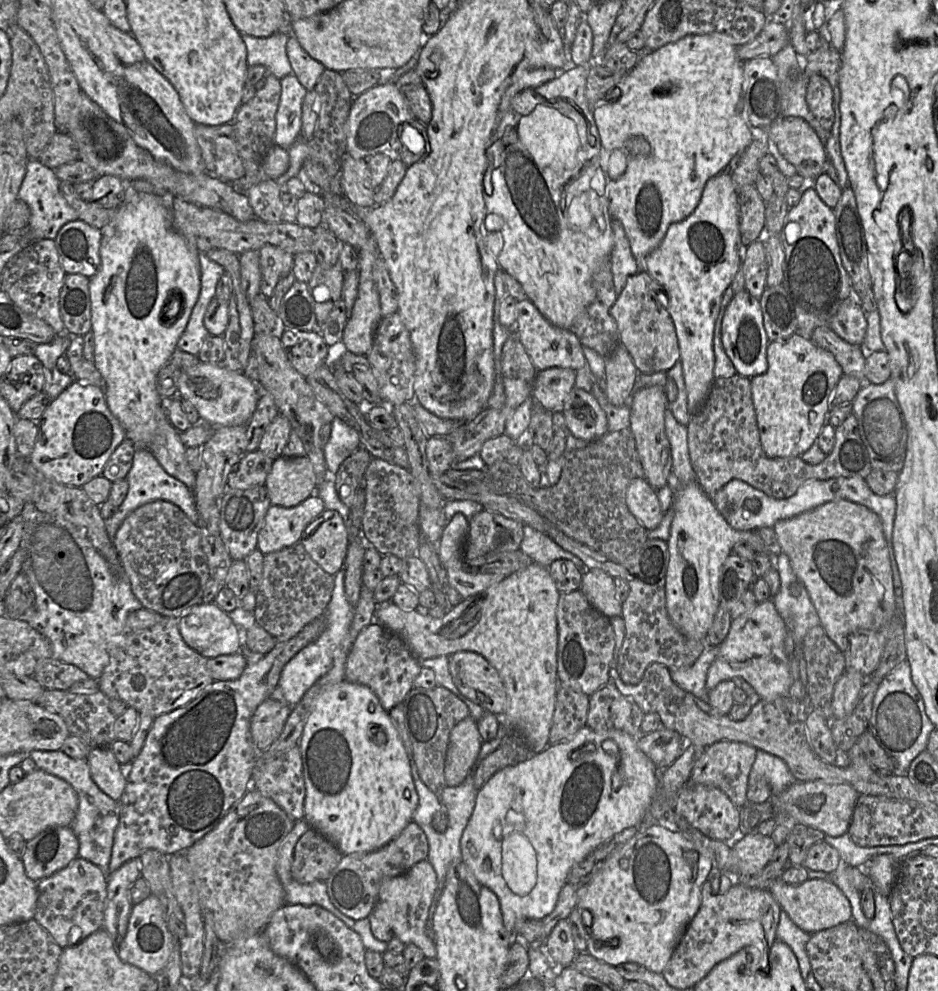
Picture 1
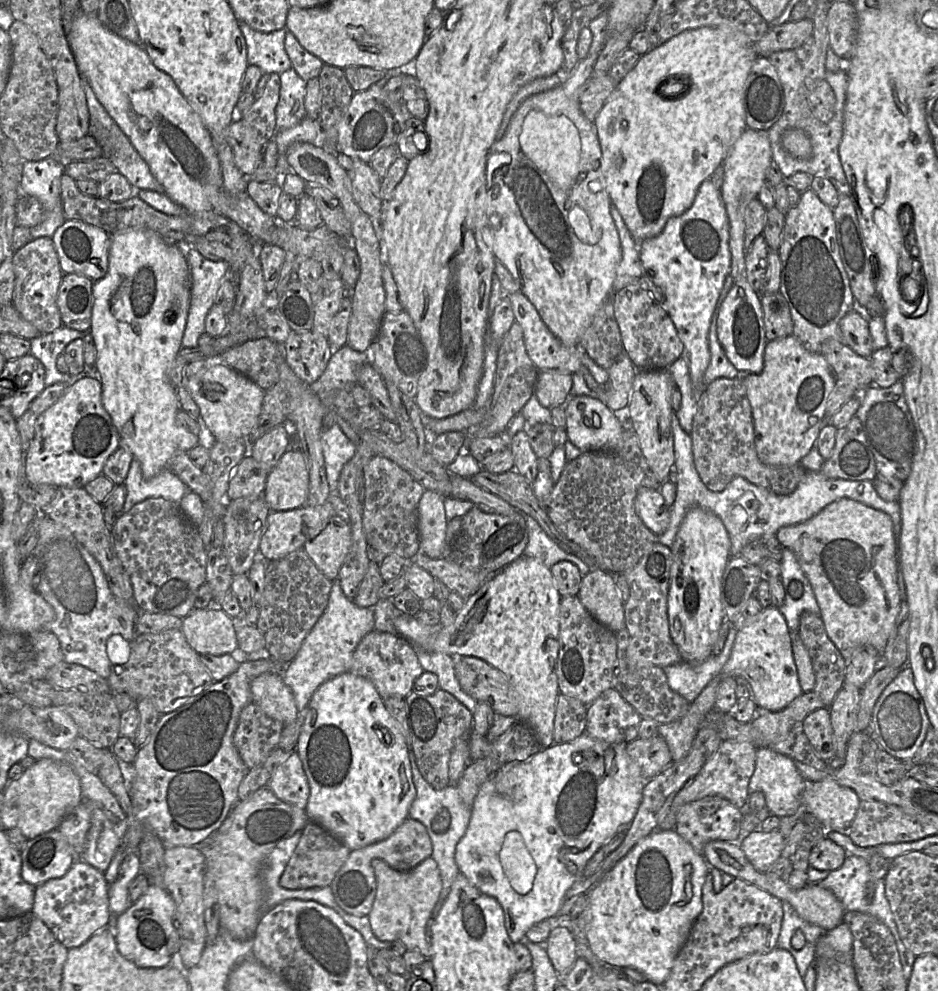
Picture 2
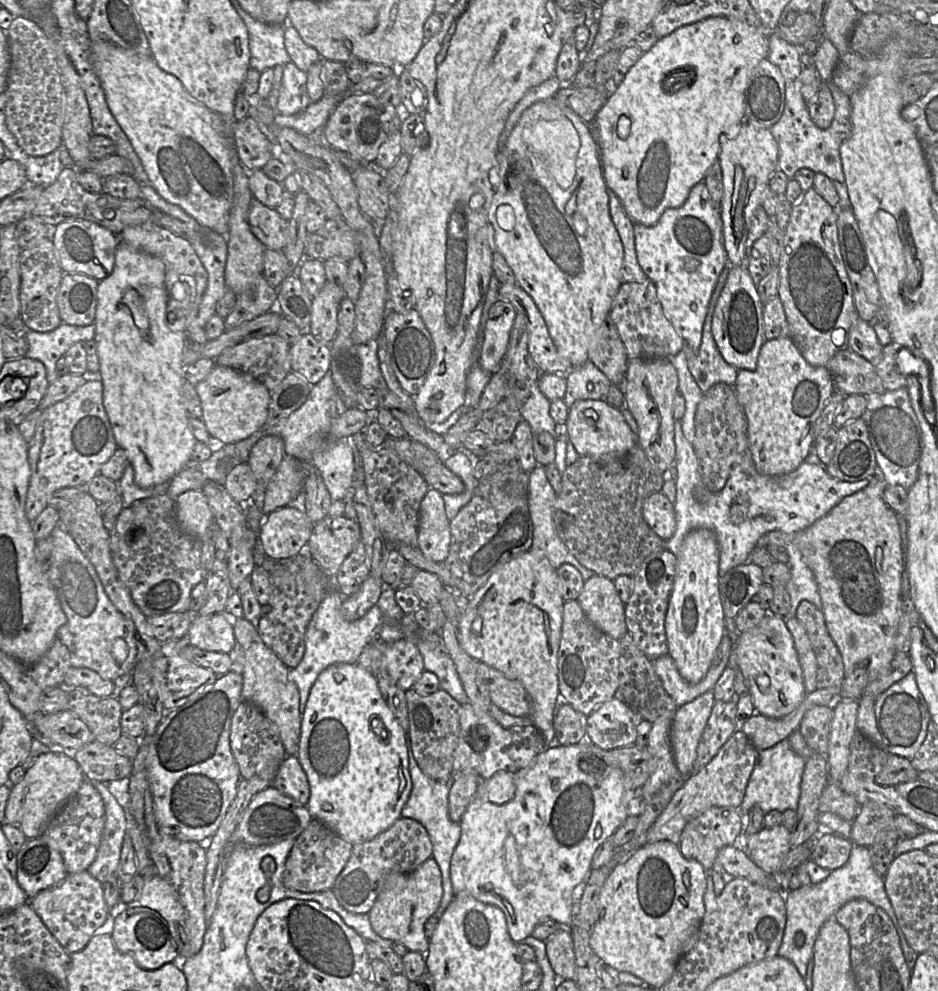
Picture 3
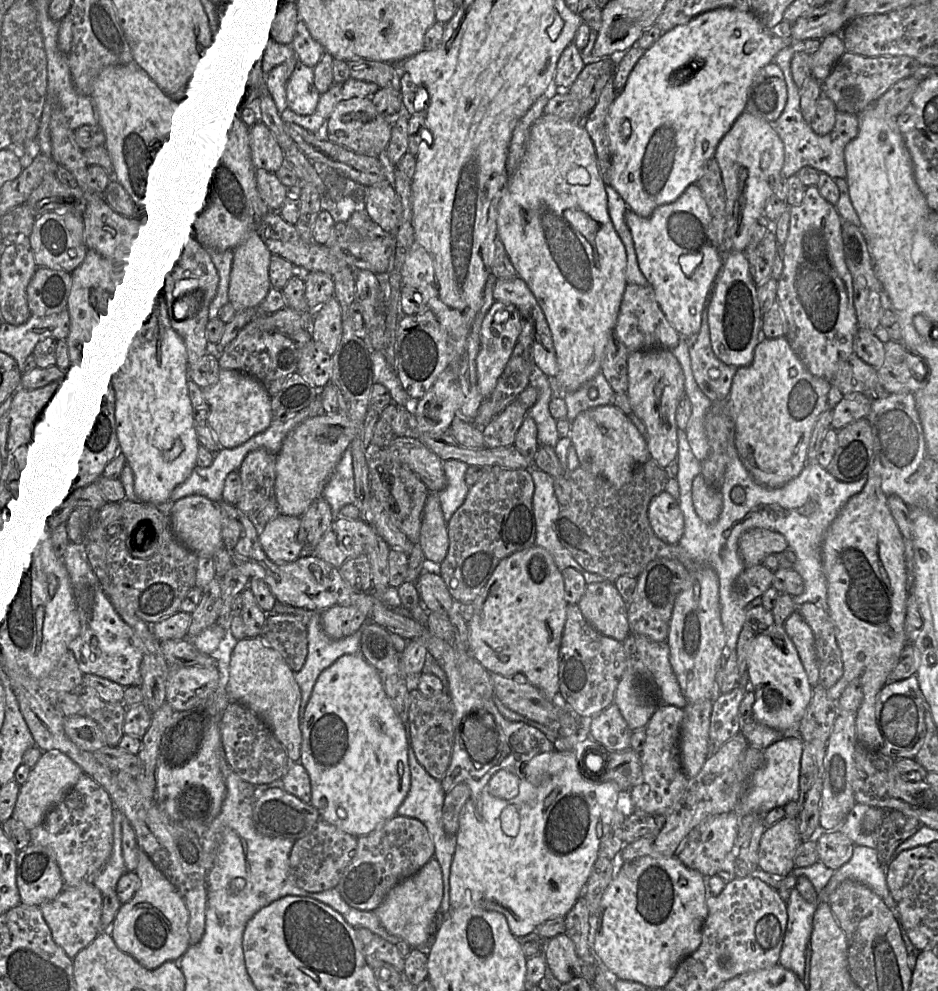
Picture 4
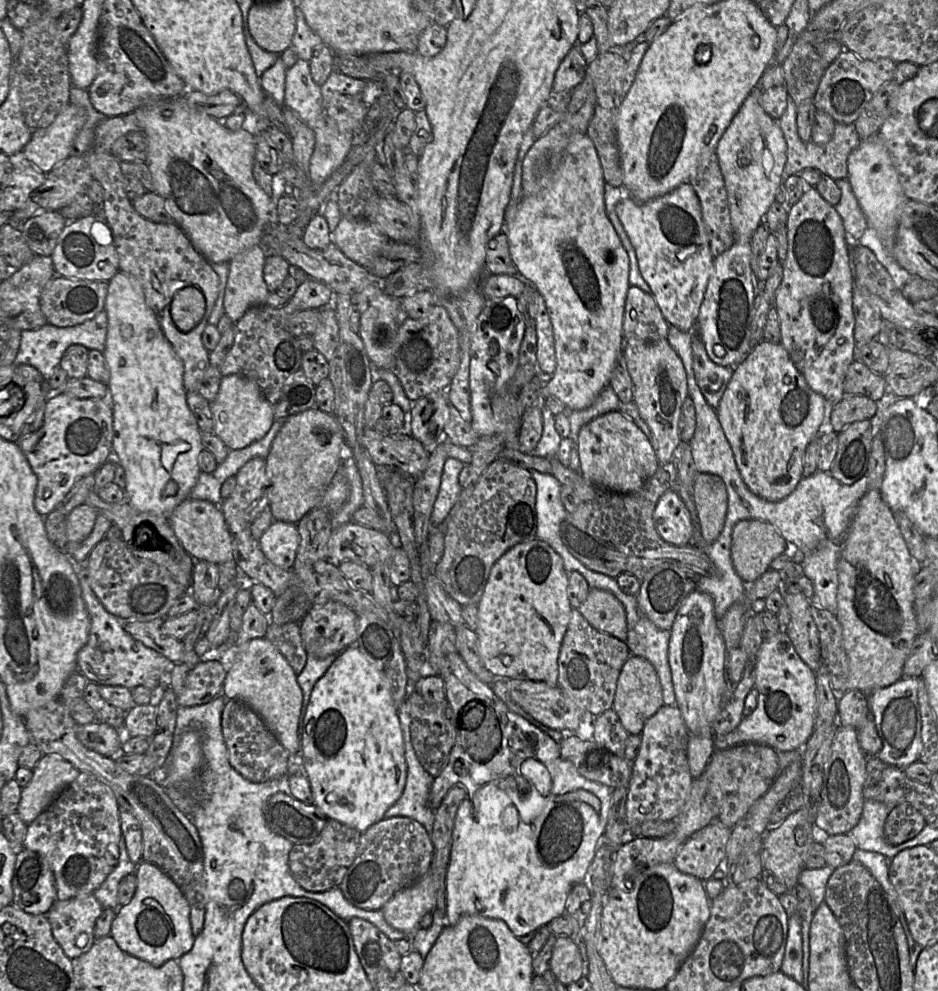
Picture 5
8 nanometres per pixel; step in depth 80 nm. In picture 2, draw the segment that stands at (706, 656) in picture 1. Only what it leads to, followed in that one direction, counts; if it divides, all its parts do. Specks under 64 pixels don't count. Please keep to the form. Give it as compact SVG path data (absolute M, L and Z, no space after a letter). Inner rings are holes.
M729 621L727 638L718 655L711 655L701 663L680 662L663 668L670 688L688 702L696 699L701 691L721 671L730 658L737 630Z

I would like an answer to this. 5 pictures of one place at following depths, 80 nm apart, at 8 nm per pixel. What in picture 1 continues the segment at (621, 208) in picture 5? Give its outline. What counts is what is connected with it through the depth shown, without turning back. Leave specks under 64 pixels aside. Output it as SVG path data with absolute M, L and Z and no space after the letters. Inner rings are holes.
M719 173L705 184L701 199L691 215L672 223L657 248L643 260L642 270L656 280L668 294L668 312L673 321L679 346L679 362L682 366L687 409L695 414L704 404L714 377L713 334L724 291L731 285L742 266L743 248L740 233L740 209L737 189L731 173Z

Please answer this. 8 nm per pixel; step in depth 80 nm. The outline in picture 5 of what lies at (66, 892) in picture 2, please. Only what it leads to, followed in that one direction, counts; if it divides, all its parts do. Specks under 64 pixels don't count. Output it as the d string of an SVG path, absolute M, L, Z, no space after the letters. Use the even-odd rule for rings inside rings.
M89 894L56 901L46 914L54 939L70 960L78 959L94 944L94 926L103 909L94 894Z

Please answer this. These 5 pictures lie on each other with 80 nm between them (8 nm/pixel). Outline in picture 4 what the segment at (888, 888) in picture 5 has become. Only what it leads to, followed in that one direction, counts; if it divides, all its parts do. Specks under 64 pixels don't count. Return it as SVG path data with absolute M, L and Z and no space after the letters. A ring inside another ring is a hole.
M855 845L850 860L834 871L828 884L818 894L818 902L825 901L828 903L830 894L845 880L853 880L869 887L881 897L886 906L891 910L898 922L906 946L908 965L913 970L916 964L914 950L901 923L901 916L897 904L888 889L886 883L886 867L880 863L876 849Z

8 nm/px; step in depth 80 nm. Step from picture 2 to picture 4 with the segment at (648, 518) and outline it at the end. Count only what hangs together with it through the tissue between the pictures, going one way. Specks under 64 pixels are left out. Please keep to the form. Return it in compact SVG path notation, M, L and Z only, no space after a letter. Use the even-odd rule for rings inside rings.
M667 491L655 496L648 507L648 518L655 535L667 544L677 544L684 534L684 515L679 502Z

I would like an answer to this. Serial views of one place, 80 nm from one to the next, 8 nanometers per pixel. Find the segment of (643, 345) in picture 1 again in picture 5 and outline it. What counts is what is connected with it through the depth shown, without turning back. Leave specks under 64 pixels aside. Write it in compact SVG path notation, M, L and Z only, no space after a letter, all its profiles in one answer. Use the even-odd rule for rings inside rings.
M636 286L628 287L622 323L624 339L635 338L645 342L667 339L669 326L652 294L646 293Z

